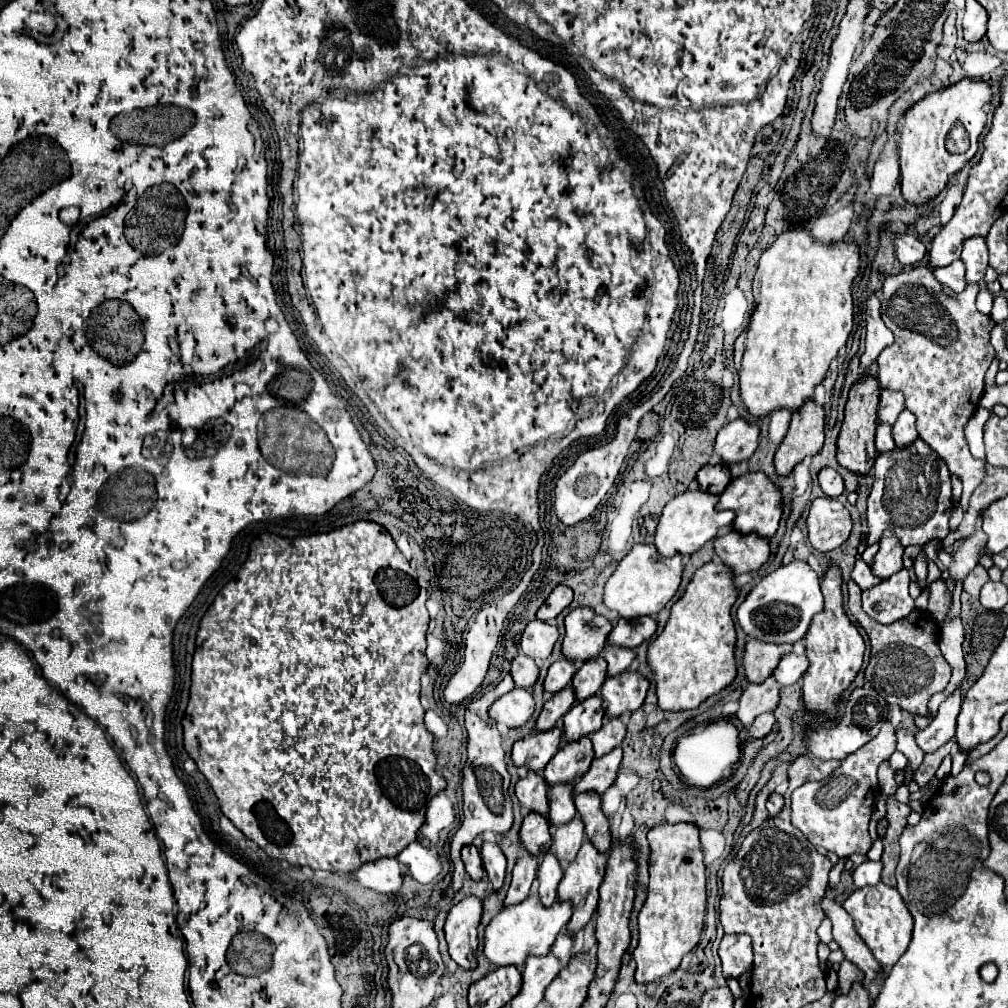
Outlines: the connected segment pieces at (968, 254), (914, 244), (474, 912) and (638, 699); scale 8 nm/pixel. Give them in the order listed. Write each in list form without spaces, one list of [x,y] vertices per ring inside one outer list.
[[[974,236],[964,242],[962,262],[966,264],[966,282],[980,282],[988,268],[988,248],[986,238]]]
[[[912,234],[898,236],[894,242],[896,242],[896,258],[900,260],[902,266],[914,266],[926,256],[924,242]]]
[[[468,896],[458,902],[444,924],[448,954],[462,968],[476,968],[478,950],[478,926],[482,918],[482,900]]]
[[[632,670],[616,676],[608,676],[600,690],[600,696],[604,698],[604,706],[606,706],[606,716],[616,718],[626,710],[630,712],[638,710],[646,698],[648,686],[650,682],[640,672],[632,672]]]

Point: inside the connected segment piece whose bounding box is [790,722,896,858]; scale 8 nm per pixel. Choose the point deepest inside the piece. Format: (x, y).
(826, 812)

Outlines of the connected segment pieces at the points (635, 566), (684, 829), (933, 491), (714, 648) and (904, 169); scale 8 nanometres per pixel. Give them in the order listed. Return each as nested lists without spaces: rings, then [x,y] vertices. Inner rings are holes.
[[[634,544],[632,550],[620,560],[616,572],[606,582],[604,604],[610,610],[616,610],[620,618],[638,618],[638,616],[656,616],[678,592],[682,582],[682,554],[672,558],[662,558],[654,544]]]
[[[688,822],[680,824],[658,824],[648,832],[648,842],[652,848],[650,854],[650,886],[648,898],[638,914],[640,926],[640,944],[634,950],[636,960],[636,982],[650,984],[654,978],[660,978],[680,966],[680,960],[692,946],[700,940],[704,928],[704,910],[706,910],[706,866],[700,848],[698,828]]]
[[[914,440],[904,448],[894,448],[876,456],[874,486],[868,496],[868,544],[880,540],[884,530],[892,530],[902,546],[924,546],[930,540],[944,540],[950,532],[948,520],[952,514],[952,488],[946,462],[922,440]]]
[[[708,562],[696,570],[690,584],[686,586],[680,600],[672,606],[670,618],[662,634],[648,648],[648,664],[656,676],[656,694],[658,706],[668,712],[698,708],[706,698],[718,694],[730,686],[736,678],[736,630],[730,616],[730,610],[738,598],[738,588],[734,584],[734,572],[722,562]]]
[[[964,78],[944,90],[932,92],[916,102],[904,118],[904,126],[900,130],[900,182],[902,182],[902,198],[908,204],[922,206],[936,198],[944,186],[956,176],[976,154],[978,138],[986,126],[986,112],[984,106],[990,104],[992,90],[990,84],[984,80]],[[954,124],[962,124],[970,134],[970,148],[964,154],[950,154],[944,146],[946,134]]]

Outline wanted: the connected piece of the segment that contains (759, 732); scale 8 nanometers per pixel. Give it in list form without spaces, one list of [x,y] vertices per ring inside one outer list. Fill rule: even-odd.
[[[766,712],[766,714],[758,716],[758,718],[754,720],[754,724],[748,728],[750,738],[764,738],[766,734],[770,734],[774,722],[776,722],[776,720],[774,720],[774,714],[772,714],[772,712]]]

